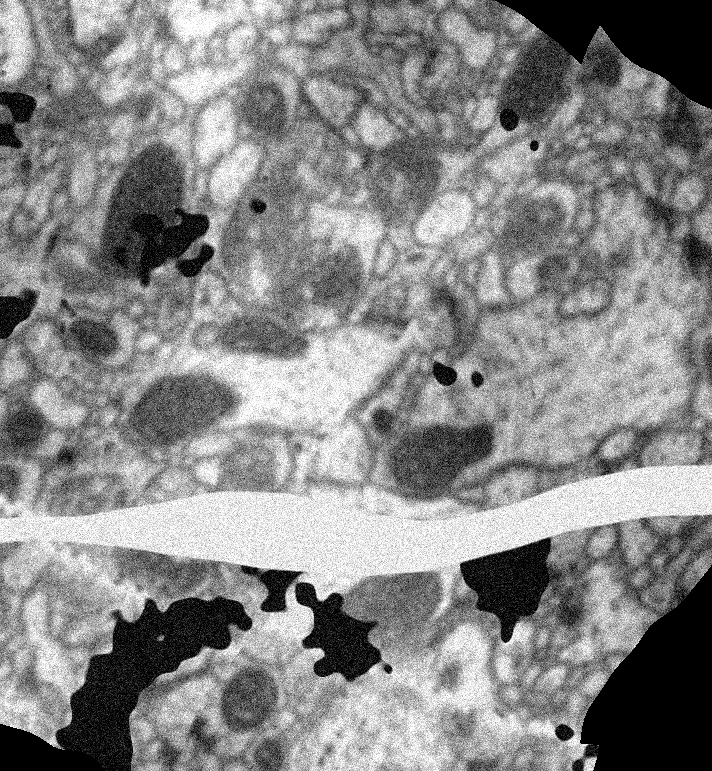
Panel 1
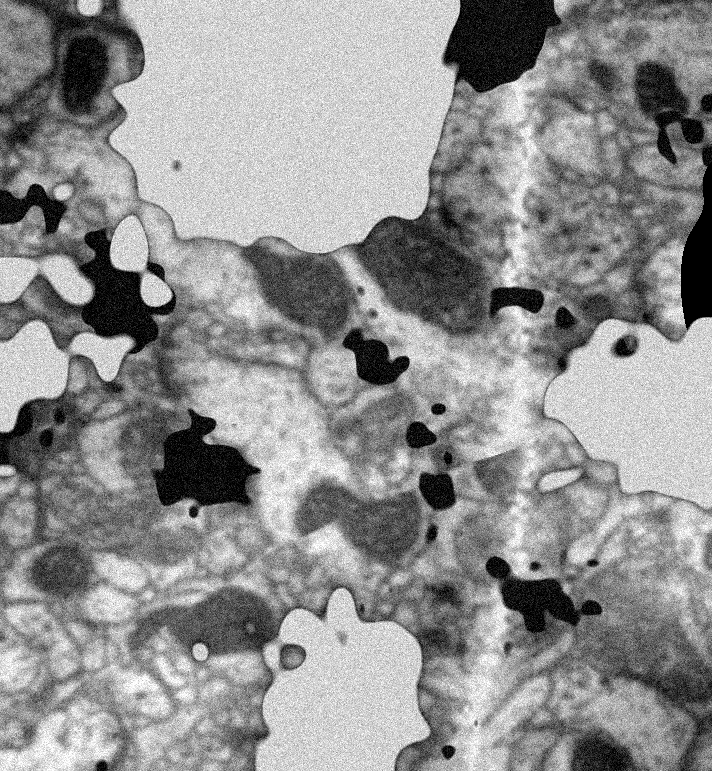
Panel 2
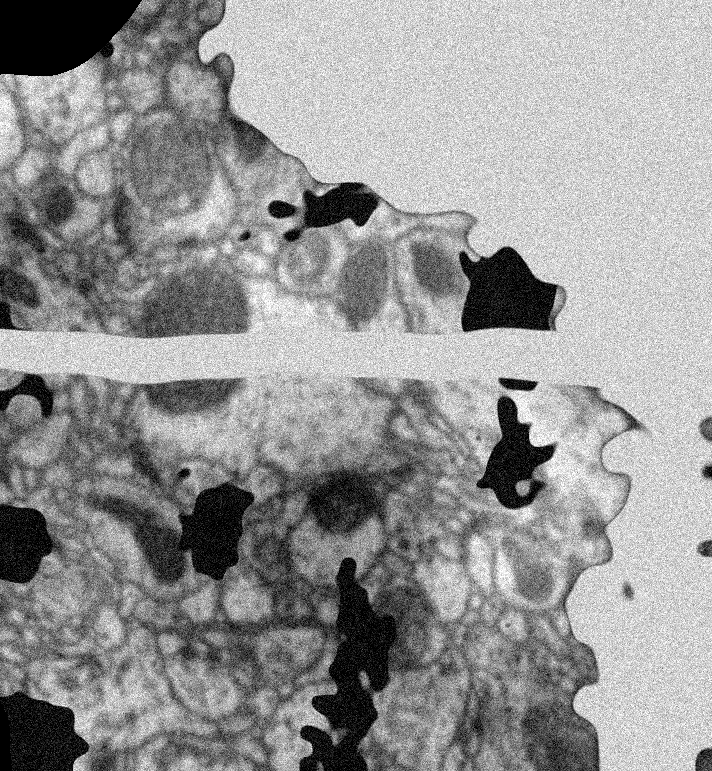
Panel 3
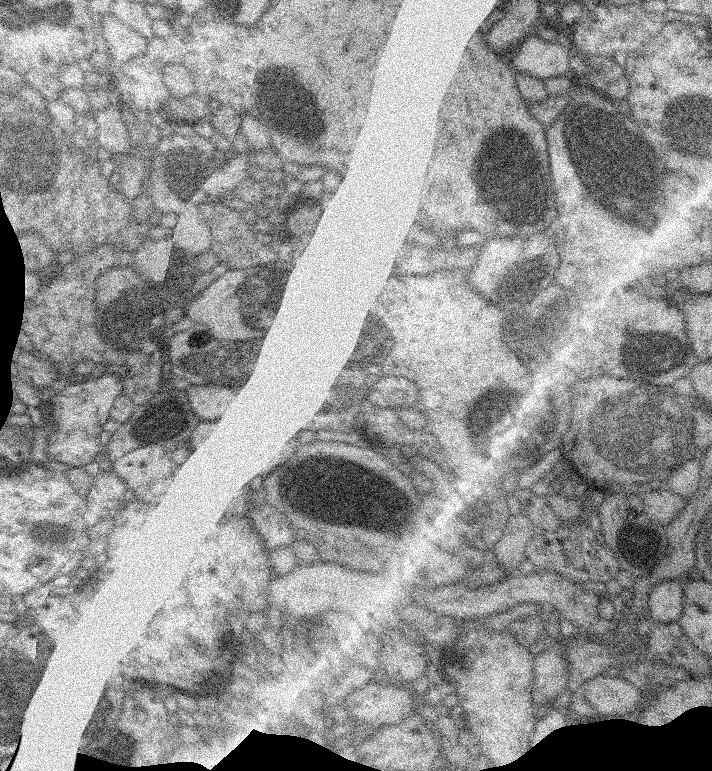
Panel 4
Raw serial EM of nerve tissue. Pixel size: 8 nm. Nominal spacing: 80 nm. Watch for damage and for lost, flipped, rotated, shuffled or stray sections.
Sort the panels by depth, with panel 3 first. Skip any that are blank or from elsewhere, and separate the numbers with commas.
3, 4, 2, 1

